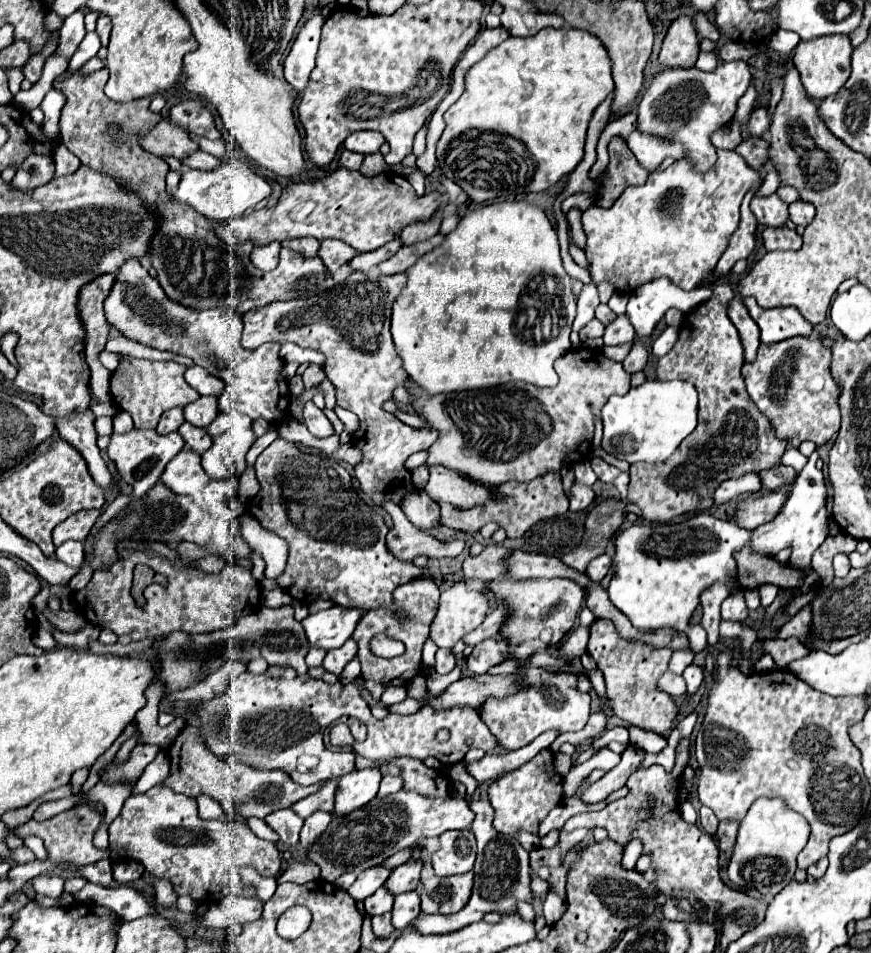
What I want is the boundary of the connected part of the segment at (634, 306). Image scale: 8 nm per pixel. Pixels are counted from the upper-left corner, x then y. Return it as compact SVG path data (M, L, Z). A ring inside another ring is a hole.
M727 275L720 277L714 284L709 286L709 288L695 288L691 292L685 292L681 288L677 288L673 282L669 282L669 278L657 278L641 288L637 288L631 296L629 296L629 304L627 304L627 318L631 322L631 326L635 328L635 334L637 338L647 338L651 336L651 332L655 330L657 322L663 318L663 314L669 310L669 308L677 308L681 312L689 312L693 310L695 306L699 306L701 302L709 300L711 294L713 294L714 288L723 281L728 281L729 277Z

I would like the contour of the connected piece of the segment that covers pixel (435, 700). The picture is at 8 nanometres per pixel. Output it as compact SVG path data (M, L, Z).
M475 674L469 678L459 678L453 682L443 694L439 696L429 696L425 688L425 678L415 676L407 684L407 696L415 698L427 706L433 706L435 710L447 710L453 706L469 706L469 708L479 708L487 700L487 696L497 696L503 698L505 694L513 692L513 684L517 684L515 674L511 676L491 676L491 674Z

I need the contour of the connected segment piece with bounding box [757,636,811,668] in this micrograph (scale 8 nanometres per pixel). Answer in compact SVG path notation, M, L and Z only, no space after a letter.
M759 636L757 644L763 648L763 652L771 654L777 668L785 668L789 662L797 660L797 658L805 658L805 654L811 654L811 650L799 640L799 638L767 638L767 636Z

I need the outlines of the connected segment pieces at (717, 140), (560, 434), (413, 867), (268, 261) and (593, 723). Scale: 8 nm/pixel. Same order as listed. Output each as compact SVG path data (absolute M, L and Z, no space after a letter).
M733 120L729 122L725 128L717 130L713 136L711 136L711 142L715 148L725 148L725 150L735 150L739 144L741 144L741 132L739 132L739 122Z
M573 348L567 354L563 354L557 360L555 366L559 374L559 384L555 388L537 388L533 384L525 382L507 382L495 388L485 390L471 390L471 392L457 392L457 394L437 394L429 396L419 386L411 386L409 394L415 396L415 410L429 420L431 428L439 430L439 440L429 448L429 458L425 466L415 468L413 482L417 482L417 488L421 490L427 482L429 468L443 464L451 470L463 472L483 484L505 484L505 482L529 482L537 476L543 476L547 472L559 472L561 468L561 480L565 486L565 492L569 496L569 490L575 482L571 464L563 466L565 462L583 460L591 454L591 438L595 432L595 418L601 416L601 406L609 400L613 394L627 394L631 388L631 376L623 370L619 362L607 360L601 350L591 348Z
M405 862L397 866L391 876L385 882L385 888L393 894L399 896L403 892L413 892L419 884L419 872L423 868L423 862Z
M269 242L265 246L255 246L251 252L251 262L257 264L261 270L271 271L277 267L279 262L279 242Z
M597 710L597 712L593 712L593 714L591 714L591 718L589 718L589 722L587 722L587 726L585 726L583 730L579 730L579 732L571 732L571 734L567 732L567 734L557 736L557 740L553 742L551 750L553 750L553 752L557 752L557 748L559 748L563 742L571 742L571 744L579 746L579 742L593 740L595 736L603 734L603 732L605 732L605 728L607 728L607 716L605 716L605 712L603 712L603 710Z

